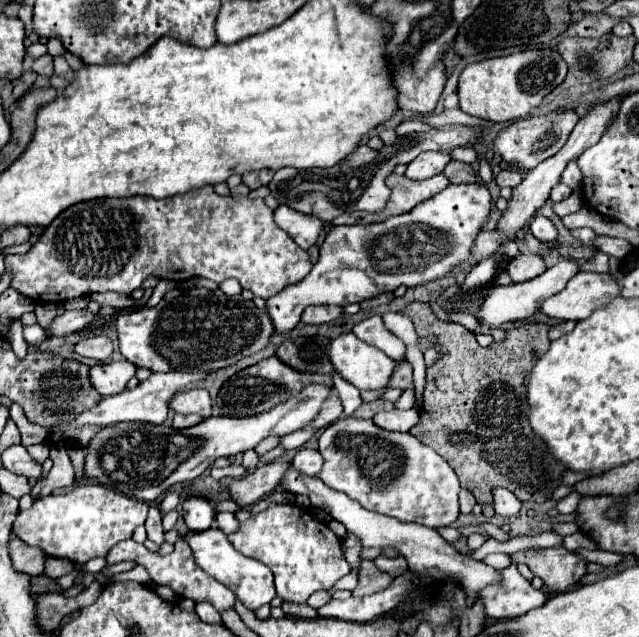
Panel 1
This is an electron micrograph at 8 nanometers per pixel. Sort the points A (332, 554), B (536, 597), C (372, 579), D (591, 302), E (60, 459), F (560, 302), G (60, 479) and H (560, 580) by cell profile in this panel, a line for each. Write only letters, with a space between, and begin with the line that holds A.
A
B
C
D F
E G
H

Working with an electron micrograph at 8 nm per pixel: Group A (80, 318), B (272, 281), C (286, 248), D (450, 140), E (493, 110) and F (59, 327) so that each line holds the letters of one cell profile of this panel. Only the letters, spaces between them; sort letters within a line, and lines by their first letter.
A F
B C
D
E

